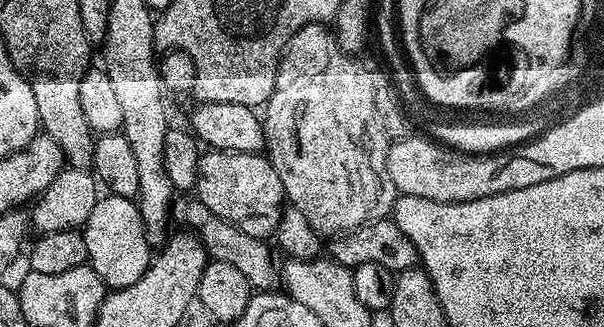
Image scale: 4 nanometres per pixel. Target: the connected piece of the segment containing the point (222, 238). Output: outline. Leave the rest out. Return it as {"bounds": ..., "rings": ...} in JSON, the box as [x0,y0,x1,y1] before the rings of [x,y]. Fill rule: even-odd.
{"bounds":[176,199,280,291],"rings":[[[191,199],[179,213],[177,210],[176,217],[177,220],[179,217],[186,224],[183,226],[189,232],[199,237],[202,246],[206,249],[207,258],[232,263],[232,267],[237,267],[243,273],[244,279],[248,279],[251,290],[274,291],[279,288],[280,269],[277,264],[274,266],[274,257],[270,254],[270,249],[266,246],[267,242],[263,238],[244,235],[240,227],[220,219],[212,211],[208,211],[208,207],[204,207],[204,203],[197,199]]]}

